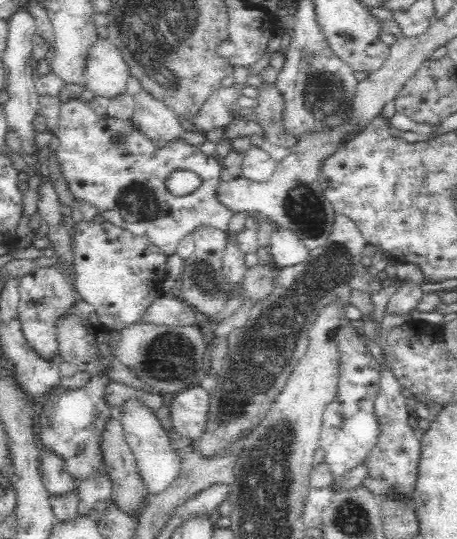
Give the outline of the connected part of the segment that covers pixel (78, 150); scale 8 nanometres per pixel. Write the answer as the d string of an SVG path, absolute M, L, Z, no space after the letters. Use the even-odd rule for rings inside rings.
M72 98L72 100L68 100L68 102L62 103L59 113L58 125L53 132L53 135L58 137L58 140L60 141L60 145L56 148L57 156L60 162L62 174L64 175L64 180L68 183L68 190L70 190L70 194L72 194L72 198L74 198L73 205L78 204L81 206L81 208L86 210L88 214L98 213L102 215L106 221L111 222L116 226L125 228L126 230L130 230L130 232L132 232L135 236L145 237L151 244L154 244L157 248L160 248L162 252L168 256L174 255L176 253L178 242L181 239L184 239L187 235L191 235L196 226L211 224L216 228L226 230L226 226L228 226L228 220L230 220L233 212L219 199L219 188L222 182L222 169L221 165L219 164L219 158L216 156L206 156L206 154L202 153L200 146L191 146L182 139L172 140L171 142L168 142L162 149L155 149L156 145L153 143L152 139L150 139L150 137L148 137L148 135L146 135L142 129L134 125L132 118L118 119L116 117L110 116L100 117L99 114L94 113L94 110L89 107L89 102L82 98ZM176 170L192 170L193 172L196 172L196 174L202 178L202 186L200 186L198 190L192 192L192 194L188 194L188 196L174 197L170 195L170 193L168 193L164 187L164 180L167 180L168 176Z

